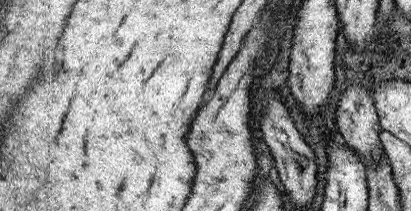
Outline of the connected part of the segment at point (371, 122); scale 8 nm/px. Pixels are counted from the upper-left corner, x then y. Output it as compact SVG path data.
M349 85L343 91L341 99L339 99L339 109L337 109L337 127L339 127L339 133L346 141L346 145L352 147L358 159L364 165L372 165L374 159L382 159L386 157L384 154L384 145L380 139L381 127L380 116L376 110L376 104L373 104L371 100L372 93L369 93L366 87L361 85Z

